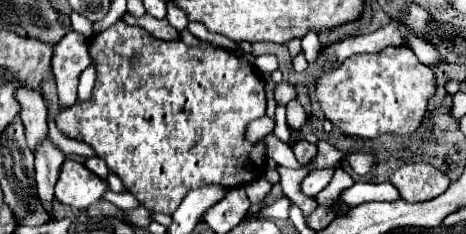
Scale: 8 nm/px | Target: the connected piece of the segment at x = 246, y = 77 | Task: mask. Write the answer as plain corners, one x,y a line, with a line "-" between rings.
117,21
109,29
105,29
103,33
95,35
89,41
89,55
93,57
93,61
97,65
97,83
95,83
95,89
93,89
93,99
89,103
83,103
83,105
75,103
71,109
65,109
55,117
55,123
57,123
57,127
63,135
67,135
71,139
77,139
77,141
85,141
87,145
91,145
95,149
95,153
107,163
109,171
113,171
123,181
125,189
131,195
135,195
141,201
143,207
147,207
151,211
173,215
175,209
179,207
181,199
193,187
201,187
201,185
207,185
207,183
219,183
225,189
231,189
231,187
237,187
237,185
245,185
251,179
259,179
265,173
265,145
263,145
263,141
249,143
243,135
249,121
265,115
267,101
265,101
261,75
259,75
257,69
253,71
251,65
241,65
235,59
235,55
227,53
225,49
215,49
215,51
213,49
209,51
209,49
211,47
205,47
205,49
187,47
183,41
161,41
161,39
155,39
153,35
149,35
141,27
131,27
123,21

